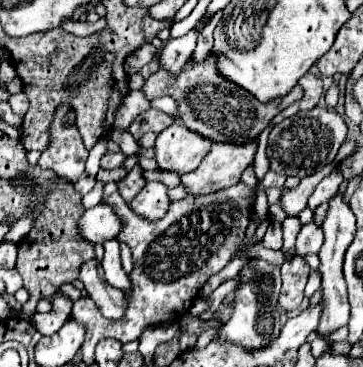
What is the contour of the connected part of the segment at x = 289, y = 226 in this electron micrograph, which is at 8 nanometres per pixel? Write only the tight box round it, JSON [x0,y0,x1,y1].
[282,216,300,260]

